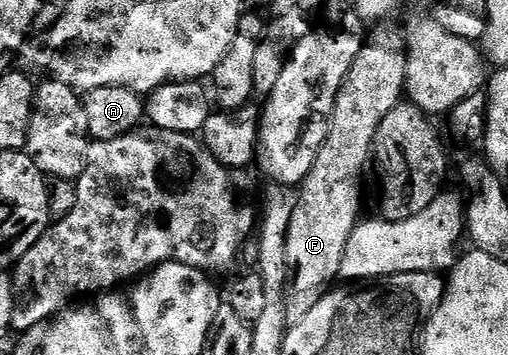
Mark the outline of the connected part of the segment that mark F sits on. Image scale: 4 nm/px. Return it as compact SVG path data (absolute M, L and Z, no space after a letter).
M394 23L371 28L374 30L370 37L368 33L360 55L356 55L336 95L328 135L290 213L290 229L286 233L286 316L294 323L304 319L339 280L349 237L363 216L362 168L371 164L374 137L380 131L380 123L384 123L384 115L399 105L406 92L406 38L401 28L390 24Z

